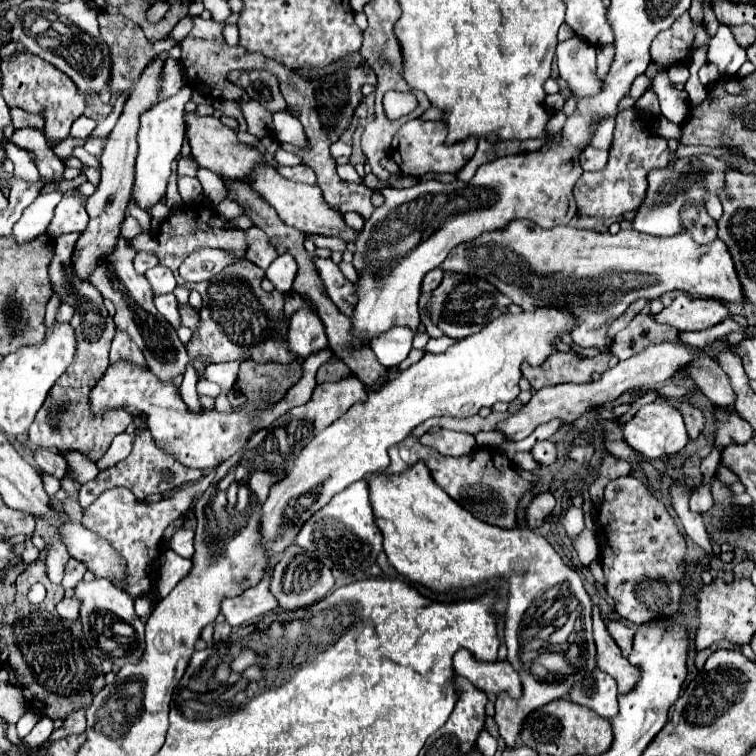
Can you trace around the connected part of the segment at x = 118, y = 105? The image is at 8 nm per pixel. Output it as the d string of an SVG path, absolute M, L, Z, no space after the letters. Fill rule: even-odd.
M130 89L124 91L116 100L111 113L105 118L104 122L98 124L96 128L93 130L91 136L93 138L101 138L105 139L107 135L111 132L113 127L115 126L120 114L123 111L123 107L125 101L128 97L128 93Z

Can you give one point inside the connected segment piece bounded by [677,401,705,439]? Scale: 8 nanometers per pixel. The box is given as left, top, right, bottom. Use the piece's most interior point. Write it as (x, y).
(694, 419)

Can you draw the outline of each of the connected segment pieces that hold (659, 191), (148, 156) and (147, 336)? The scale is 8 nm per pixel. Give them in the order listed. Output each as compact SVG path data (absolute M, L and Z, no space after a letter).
M705 155L703 165L683 165L679 159L669 163L667 167L649 171L649 187L643 203L637 207L635 217L631 221L631 227L635 231L653 235L653 237L673 237L685 231L681 213L683 209L691 205L705 207L707 195L721 195L725 191L725 173L727 171L739 171L737 165L731 165L727 161L715 161L713 155Z
M185 85L185 87L181 87L181 91L177 95L161 99L157 105L153 105L153 109L149 109L141 115L141 129L139 129L139 135L137 135L139 155L137 155L137 165L135 165L133 201L135 201L137 207L141 207L147 213L149 213L151 207L161 203L163 197L165 197L167 181L173 173L171 165L173 165L175 157L179 155L183 139L185 139L183 109L185 109L185 103L191 99L191 93L193 91Z
M119 237L113 251L107 253L89 273L89 281L99 289L99 293L105 299L113 301L115 311L117 311L115 325L131 335L131 339L143 351L149 369L153 369L153 373L157 373L157 377L165 381L169 377L177 377L185 373L185 365L189 363L189 357L175 329L167 321L163 323L161 313L155 309L153 293L149 291L149 281L145 279L145 275L135 273L133 269L135 255L137 255L137 249L131 245L131 241L125 237Z

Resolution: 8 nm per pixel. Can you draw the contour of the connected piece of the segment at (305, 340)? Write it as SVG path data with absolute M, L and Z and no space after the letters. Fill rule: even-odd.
M305 303L303 309L293 313L289 329L287 329L287 347L297 359L307 359L311 353L317 353L327 347L325 327L321 319L313 313L313 307Z

